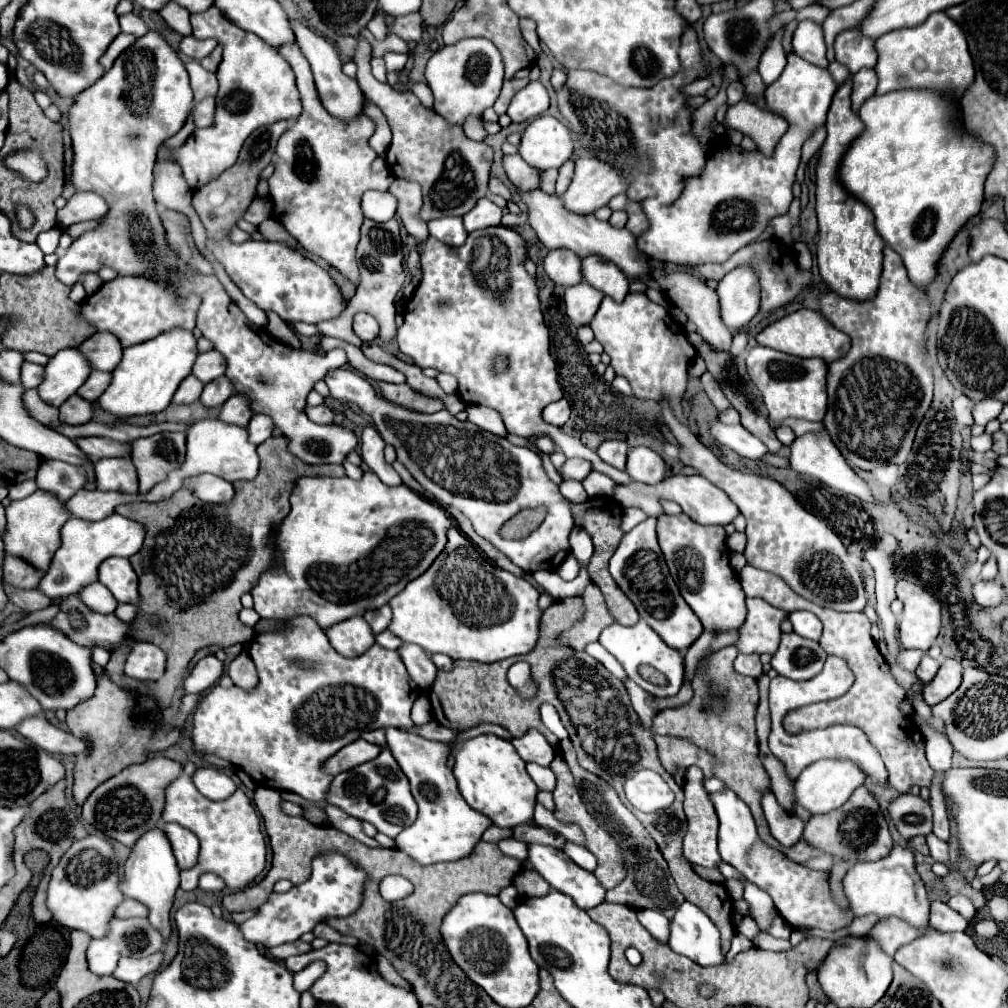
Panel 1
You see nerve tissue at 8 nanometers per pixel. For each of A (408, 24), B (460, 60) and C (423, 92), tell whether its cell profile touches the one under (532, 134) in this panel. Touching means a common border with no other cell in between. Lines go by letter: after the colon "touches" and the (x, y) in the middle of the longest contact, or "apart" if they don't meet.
A: apart
B: apart
C: apart

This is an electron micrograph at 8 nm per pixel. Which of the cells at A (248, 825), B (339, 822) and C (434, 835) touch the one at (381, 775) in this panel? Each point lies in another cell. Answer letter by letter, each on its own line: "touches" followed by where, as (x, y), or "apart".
A: apart
B: touches (344, 811)
C: touches (409, 789)

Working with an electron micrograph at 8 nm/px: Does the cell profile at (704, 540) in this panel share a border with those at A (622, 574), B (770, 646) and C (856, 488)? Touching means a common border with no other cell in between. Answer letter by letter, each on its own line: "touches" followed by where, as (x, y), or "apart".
A: touches (674, 579)
B: touches (746, 613)
C: apart

